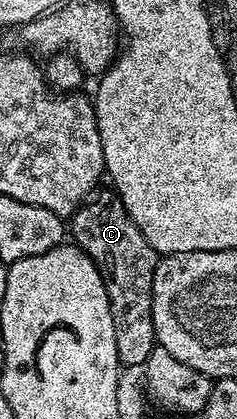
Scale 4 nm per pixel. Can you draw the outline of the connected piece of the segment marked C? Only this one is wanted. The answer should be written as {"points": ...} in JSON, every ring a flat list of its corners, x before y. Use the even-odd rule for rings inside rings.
{"points":[[105,189,82,202,71,216,71,238,73,234,72,241,97,265,107,288,111,316,118,326,117,355,122,367,141,368,157,346,153,323,153,277,159,255,155,248,151,248,151,244,147,244,147,236,139,232,135,220,127,216,127,208,123,208,123,200,119,195,112,189]]}

